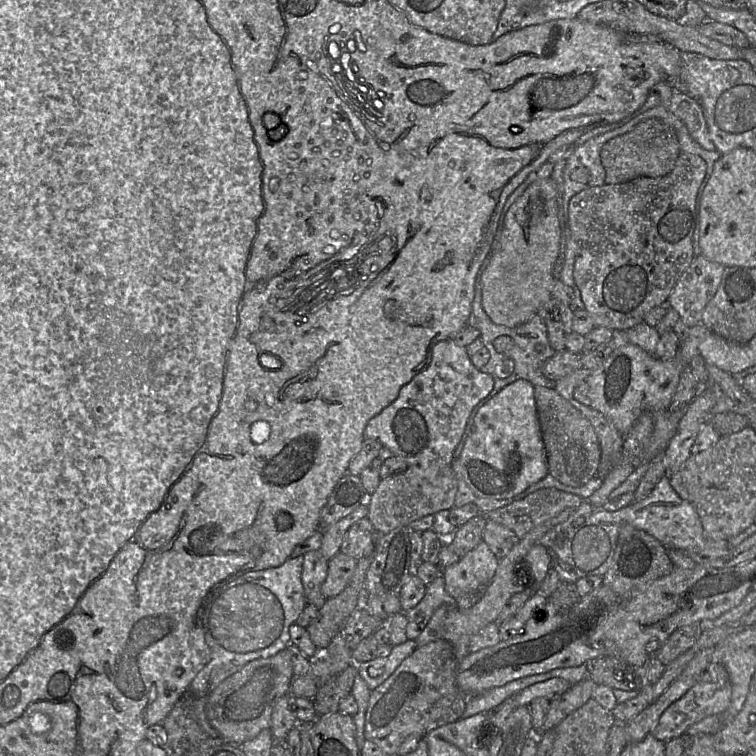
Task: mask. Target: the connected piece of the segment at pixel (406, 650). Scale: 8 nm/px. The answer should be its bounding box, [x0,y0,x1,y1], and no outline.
[353,640,417,691]

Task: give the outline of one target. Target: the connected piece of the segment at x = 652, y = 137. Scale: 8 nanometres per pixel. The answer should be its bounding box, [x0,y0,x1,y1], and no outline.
[600,119,680,184]

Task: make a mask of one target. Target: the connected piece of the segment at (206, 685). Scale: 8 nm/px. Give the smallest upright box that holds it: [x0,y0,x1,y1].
[188,557,307,737]

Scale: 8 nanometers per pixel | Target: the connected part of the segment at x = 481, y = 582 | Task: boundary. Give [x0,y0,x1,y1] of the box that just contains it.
[442,541,499,610]

